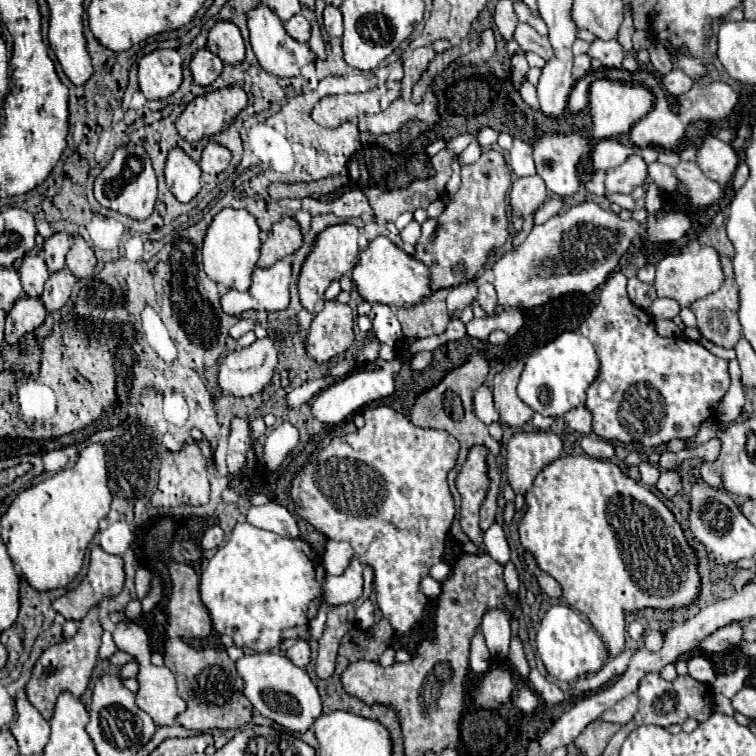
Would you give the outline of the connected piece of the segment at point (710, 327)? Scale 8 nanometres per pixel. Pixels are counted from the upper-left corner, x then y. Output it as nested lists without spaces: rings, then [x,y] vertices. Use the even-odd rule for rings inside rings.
[[[722,256],[722,266],[726,276],[722,288],[692,302],[690,310],[696,314],[698,330],[706,340],[712,340],[722,348],[734,348],[742,338],[742,328],[738,322],[738,286],[734,280],[732,260],[728,256]]]

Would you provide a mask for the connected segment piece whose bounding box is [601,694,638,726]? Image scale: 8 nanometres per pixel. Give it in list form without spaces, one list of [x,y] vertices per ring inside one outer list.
[[[628,694],[628,696],[622,698],[614,708],[606,710],[606,712],[602,714],[601,719],[604,720],[604,722],[614,722],[614,724],[624,726],[624,724],[628,724],[628,722],[634,718],[636,712],[638,712],[638,696],[636,696],[636,694]]]

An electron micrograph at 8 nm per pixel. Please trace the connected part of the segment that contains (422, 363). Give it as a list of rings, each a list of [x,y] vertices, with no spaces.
[[[418,352],[412,362],[410,362],[410,368],[414,372],[424,372],[428,366],[432,364],[432,352]]]

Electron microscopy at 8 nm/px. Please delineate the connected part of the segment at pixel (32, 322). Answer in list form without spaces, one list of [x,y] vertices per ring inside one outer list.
[[[20,298],[16,306],[6,316],[6,344],[18,348],[20,340],[44,324],[46,310],[40,306],[38,298]]]

